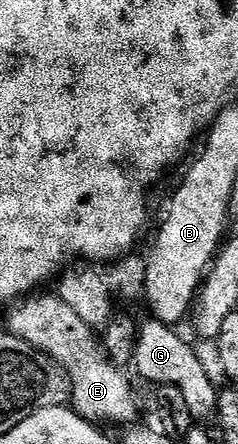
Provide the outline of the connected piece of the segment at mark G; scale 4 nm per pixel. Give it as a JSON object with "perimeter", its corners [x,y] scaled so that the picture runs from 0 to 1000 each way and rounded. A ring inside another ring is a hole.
{"perimeter":[[[651,718],[588,723],[571,752],[571,788],[555,802],[563,831],[588,838],[605,858],[643,858],[643,869],[727,867],[765,881],[794,919],[794,932],[828,950],[874,948],[916,930],[916,867],[866,845],[861,829],[832,818],[832,804],[803,775],[773,770],[714,732],[685,732]]]}

